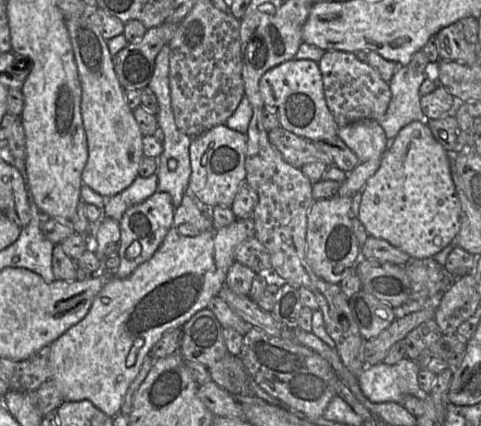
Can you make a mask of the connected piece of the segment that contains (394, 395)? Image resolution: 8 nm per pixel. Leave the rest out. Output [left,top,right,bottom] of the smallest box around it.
[357,358,428,405]

